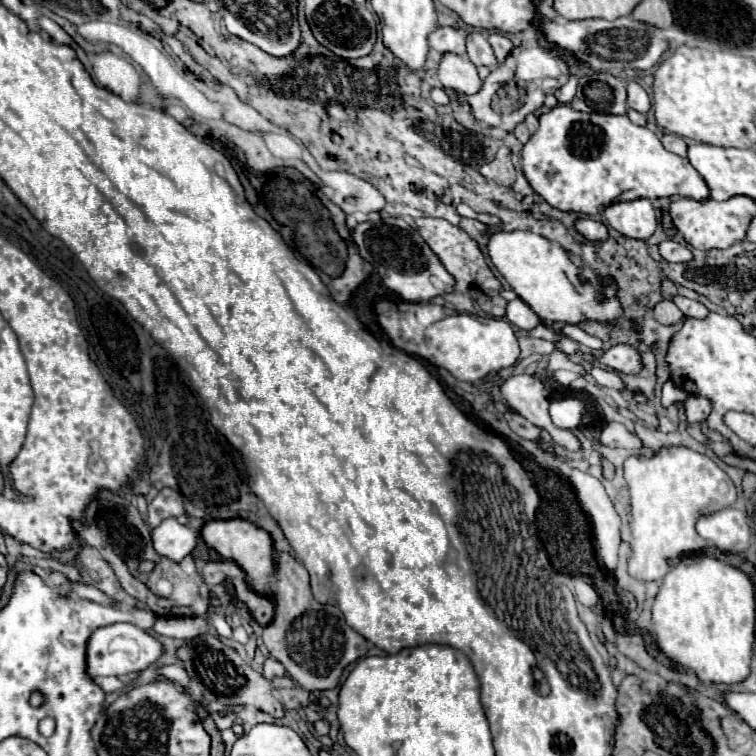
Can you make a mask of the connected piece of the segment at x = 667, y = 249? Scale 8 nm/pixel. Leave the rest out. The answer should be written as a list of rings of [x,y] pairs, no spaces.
[[[665,240],[659,244],[659,250],[661,250],[661,256],[667,260],[667,262],[691,262],[693,260],[693,254],[687,246],[681,246],[673,240]]]

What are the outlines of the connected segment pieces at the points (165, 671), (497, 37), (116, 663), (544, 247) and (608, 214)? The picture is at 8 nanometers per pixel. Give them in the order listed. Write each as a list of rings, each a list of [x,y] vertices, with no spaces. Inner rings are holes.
[[[163,666],[163,668],[159,668],[159,674],[163,674],[163,676],[167,676],[171,682],[177,682],[177,684],[181,684],[185,690],[189,688],[189,684],[191,684],[191,680],[187,678],[187,672],[183,670],[183,666]]]
[[[489,34],[489,44],[493,46],[493,52],[495,52],[497,62],[503,62],[507,58],[507,54],[513,50],[511,40],[505,38],[503,34]]]
[[[111,624],[93,632],[87,642],[87,674],[95,676],[123,676],[131,672],[141,672],[149,668],[155,660],[163,656],[163,644],[149,632],[137,628],[135,624]]]
[[[499,230],[487,232],[487,254],[501,276],[511,284],[513,292],[545,322],[579,324],[583,318],[597,320],[601,324],[613,324],[621,316],[621,304],[615,296],[613,280],[605,284],[591,284],[580,267],[569,260],[567,250],[559,244],[533,234],[529,230]],[[603,294],[603,300],[595,296]]]
[[[645,198],[611,204],[603,210],[603,216],[613,230],[635,240],[647,240],[658,225],[656,211]]]

